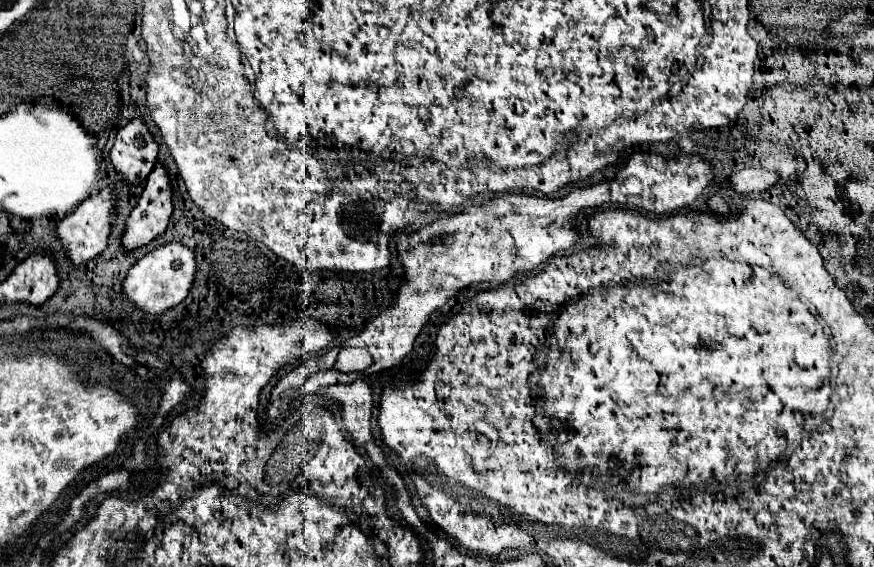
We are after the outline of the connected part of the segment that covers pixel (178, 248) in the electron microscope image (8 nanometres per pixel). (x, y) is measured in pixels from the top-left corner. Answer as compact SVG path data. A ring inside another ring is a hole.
M170 242L166 246L156 248L154 252L146 254L142 260L138 260L136 266L130 268L124 284L122 284L122 292L126 296L128 302L134 304L134 308L150 314L150 316L158 316L174 306L178 306L194 280L194 272L196 272L196 260L194 260L194 252L178 242Z

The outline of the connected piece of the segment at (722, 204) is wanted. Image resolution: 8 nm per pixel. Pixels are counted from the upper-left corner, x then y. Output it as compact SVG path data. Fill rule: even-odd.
M714 194L714 196L710 196L710 200L708 200L708 208L712 210L712 212L716 212L716 214L722 214L722 216L728 216L730 214L730 210L728 210L728 202L722 198L722 194Z

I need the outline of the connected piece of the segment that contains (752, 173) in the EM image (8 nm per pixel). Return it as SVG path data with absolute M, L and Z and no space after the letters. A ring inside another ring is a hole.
M762 168L736 170L728 180L730 190L734 194L740 194L740 196L742 194L752 194L752 192L764 192L770 186L774 186L776 182L778 182L778 174L762 170Z

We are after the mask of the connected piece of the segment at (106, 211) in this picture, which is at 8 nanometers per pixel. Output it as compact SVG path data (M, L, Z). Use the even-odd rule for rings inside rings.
M104 188L98 196L92 196L92 198L84 200L72 214L68 214L64 220L58 222L54 234L60 240L64 256L72 266L82 264L86 260L92 260L94 256L98 256L106 248L108 234L110 234L110 222L114 220L114 216L112 216L114 204L116 202L114 202L112 188Z

